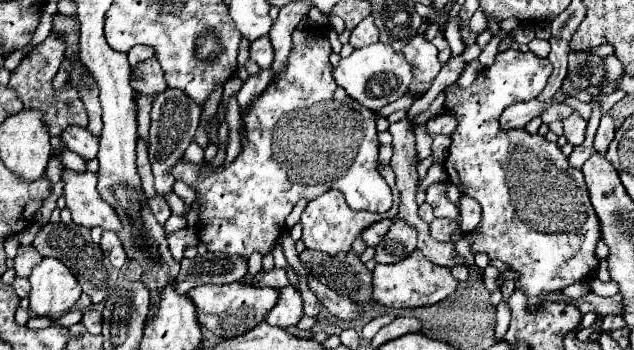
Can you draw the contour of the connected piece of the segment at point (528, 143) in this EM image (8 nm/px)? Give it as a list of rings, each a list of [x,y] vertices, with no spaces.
[[[509,48],[505,52],[499,52],[495,56],[495,64],[483,68],[469,88],[449,84],[443,90],[445,112],[455,116],[457,120],[457,128],[451,134],[445,170],[449,174],[449,180],[459,188],[459,192],[475,198],[483,212],[481,222],[475,228],[471,250],[475,254],[485,252],[491,260],[501,260],[509,264],[511,270],[519,272],[519,280],[515,282],[515,286],[529,298],[531,310],[535,310],[541,304],[539,294],[561,292],[567,284],[579,282],[583,276],[591,274],[599,266],[599,260],[593,254],[595,244],[601,238],[599,218],[595,216],[595,210],[587,196],[581,170],[573,168],[567,156],[561,152],[561,148],[555,142],[545,140],[545,136],[529,134],[527,130],[499,128],[499,116],[503,108],[539,96],[551,72],[553,66],[547,58],[539,58],[533,52],[519,52]]]

